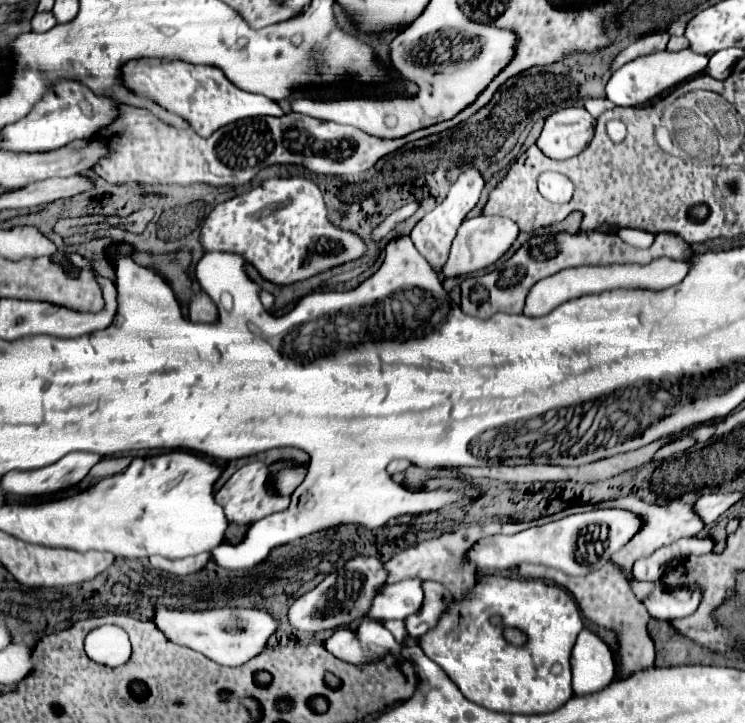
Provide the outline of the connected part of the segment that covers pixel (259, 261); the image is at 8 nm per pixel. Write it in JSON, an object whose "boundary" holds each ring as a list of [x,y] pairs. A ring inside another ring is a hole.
{"boundary":[[[302,176],[272,178],[242,196],[218,204],[202,226],[206,252],[236,252],[246,258],[266,280],[292,284],[320,274],[336,264],[360,258],[364,240],[352,232],[338,230],[326,218],[322,192]],[[326,242],[326,246],[322,246]]]}

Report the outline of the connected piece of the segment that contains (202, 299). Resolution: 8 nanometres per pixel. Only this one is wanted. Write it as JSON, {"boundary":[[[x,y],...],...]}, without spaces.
{"boundary":[[[202,290],[196,292],[190,300],[190,320],[192,322],[216,322],[218,320],[214,302]]]}

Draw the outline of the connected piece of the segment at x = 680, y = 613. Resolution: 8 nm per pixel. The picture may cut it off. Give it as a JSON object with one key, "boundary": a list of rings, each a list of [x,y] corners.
{"boundary":[[[658,582],[656,590],[644,600],[652,618],[670,620],[670,618],[684,618],[696,612],[700,604],[700,590],[692,588],[676,588],[668,590],[662,582]]]}

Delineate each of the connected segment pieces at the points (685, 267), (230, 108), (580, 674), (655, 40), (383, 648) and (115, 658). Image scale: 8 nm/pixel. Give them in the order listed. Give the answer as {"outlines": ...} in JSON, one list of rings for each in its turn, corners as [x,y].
{"outlines":[[[[656,258],[650,264],[638,266],[638,264],[614,264],[614,266],[582,266],[582,268],[570,268],[562,270],[546,280],[540,280],[532,286],[528,298],[526,298],[526,308],[524,314],[532,318],[540,318],[550,314],[554,308],[560,304],[586,296],[586,294],[600,294],[606,290],[652,290],[660,292],[670,286],[676,286],[678,282],[684,280],[688,274],[690,264],[686,260],[672,260],[672,258]]],[[[138,58],[138,60],[128,60],[122,66],[122,84],[142,96],[154,100],[158,106],[164,110],[184,118],[200,136],[210,136],[218,128],[250,118],[250,116],[282,116],[282,108],[262,96],[262,94],[252,94],[246,90],[240,90],[234,86],[220,68],[216,66],[196,66],[184,60],[162,60],[162,58]]],[[[584,628],[572,648],[572,672],[574,672],[574,694],[584,696],[602,690],[612,682],[616,674],[614,652],[594,632]]],[[[659,30],[656,33],[648,33],[638,38],[636,42],[632,42],[628,48],[624,48],[610,64],[610,70],[618,70],[622,64],[626,64],[628,60],[634,60],[638,56],[644,56],[644,54],[650,54],[650,52],[656,52],[656,50],[664,50],[666,48],[666,42],[668,42],[668,31]]],[[[364,618],[356,632],[348,628],[338,628],[324,642],[324,648],[344,662],[368,662],[382,658],[384,654],[400,656],[400,646],[380,622]]],[[[120,626],[94,628],[84,640],[86,654],[104,666],[120,666],[130,658],[130,640]]]]}

